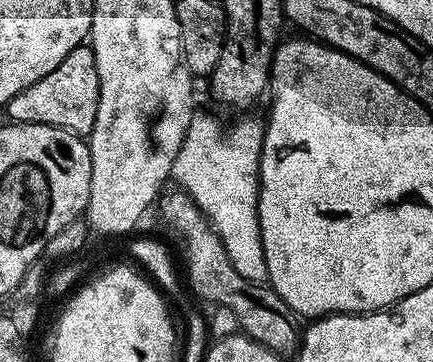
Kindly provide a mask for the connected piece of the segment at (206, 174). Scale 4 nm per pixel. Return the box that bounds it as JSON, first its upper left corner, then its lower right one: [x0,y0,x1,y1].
[172,115,267,284]

